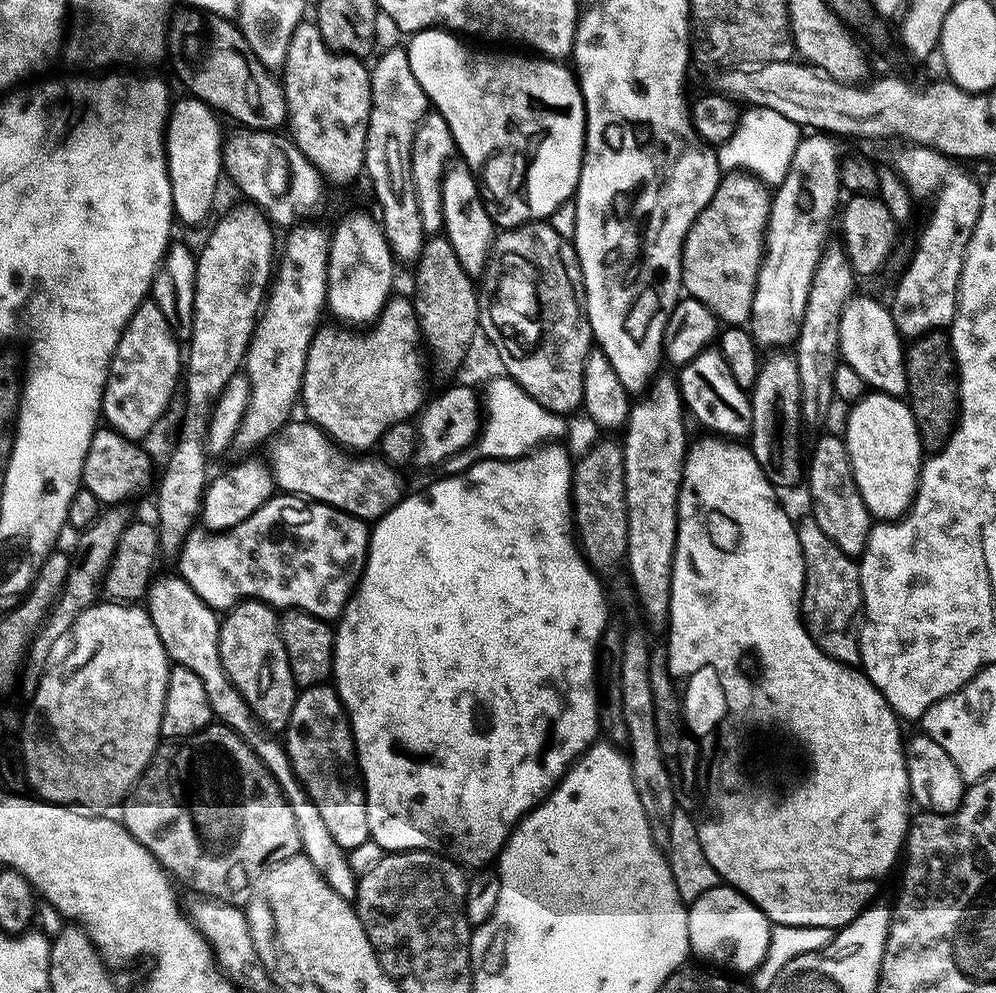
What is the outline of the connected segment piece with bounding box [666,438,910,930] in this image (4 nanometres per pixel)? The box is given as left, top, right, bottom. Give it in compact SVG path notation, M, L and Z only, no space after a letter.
M708 438L712 440L704 440L701 444L693 443L689 447L684 457L684 476L680 479L680 499L676 505L676 552L672 556L672 601L668 607L666 617L666 625L668 624L668 640L666 639L666 647L668 650L668 670L669 672L692 672L692 668L696 668L696 664L704 664L704 660L720 660L720 664L724 664L724 660L732 660L734 658L734 649L736 644L752 644L756 648L760 648L760 656L764 656L764 664L768 664L768 672L761 672L764 675L764 689L768 690L772 697L776 700L800 700L800 712L808 712L808 720L816 720L816 730L824 730L824 736L832 736L822 750L816 752L816 764L814 770L810 772L810 782L808 783L808 792L806 792L806 802L804 802L804 810L796 810L792 808L792 816L764 816L764 820L736 820L736 816L724 816L724 820L719 820L715 815L708 818L705 824L699 825L700 841L702 842L702 850L706 850L706 858L710 858L710 862L714 866L714 870L718 870L718 874L737 892L748 897L749 900L759 908L773 925L789 924L795 928L831 928L839 930L845 924L849 924L854 917L865 908L869 907L872 895L876 892L876 880L880 880L892 868L892 863L897 863L898 857L901 855L902 849L906 843L908 834L908 825L910 823L910 811L908 812L908 804L910 805L910 793L908 791L908 761L906 759L906 744L900 740L900 724L892 707L886 702L886 698L882 698L882 694L877 688L872 685L863 671L857 670L855 667L847 664L840 664L837 660L831 660L825 652L821 650L815 642L812 641L812 635L804 629L804 621L800 615L800 595L804 589L804 559L802 558L802 546L798 542L798 534L796 533L796 524L791 520L786 513L780 509L780 504L775 500L778 495L777 489L770 483L769 477L766 475L765 469L760 467L760 463L754 458L751 447L742 445L740 442L729 442L724 438Z

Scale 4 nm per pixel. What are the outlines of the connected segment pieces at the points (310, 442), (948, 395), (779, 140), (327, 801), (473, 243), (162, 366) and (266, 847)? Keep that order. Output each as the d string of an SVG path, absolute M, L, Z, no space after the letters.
M293 419L284 425L267 445L267 463L275 487L281 493L321 500L341 508L365 522L375 522L395 504L400 503L402 491L397 469L383 458L376 460L347 460L345 453L313 423Z
M944 330L925 332L904 348L904 369L908 379L906 403L912 410L920 446L925 453L935 454L944 449L958 423L958 369L952 355L952 342Z
M749 107L741 115L736 133L725 144L719 145L718 159L721 169L743 170L765 185L779 186L790 170L790 162L801 139L801 129L790 118L784 118L774 110Z
M316 710L316 724L312 726L296 726L296 722L288 722L288 727L283 729L282 743L288 750L288 757L292 763L292 769L300 779L300 785L308 793L308 797L318 806L318 814L322 814L322 822L326 822L326 830L330 830L330 838L338 842L338 846L345 850L360 848L370 840L370 826L366 822L366 802L364 801L364 781L360 775L360 765L353 766L352 774L344 776L340 772L340 762L356 762L356 758L350 758L350 754L356 754L356 746L352 732L342 732L342 730L352 730L348 722L336 720L334 710Z
M453 163L445 171L444 189L443 235L454 246L454 252L458 254L458 260L462 262L468 275L473 278L483 277L484 265L488 263L488 253L492 250L494 225L480 196L477 177L463 163Z
M151 298L136 307L108 365L102 416L115 431L133 442L143 441L143 436L159 422L176 392L176 379L179 381L182 376L182 348L168 325L169 313L160 307Z
M219 722L209 724L207 728L204 728L201 732L194 733L192 736L183 737L175 742L161 743L156 751L152 753L152 760L140 775L139 780L136 781L130 795L123 801L123 808L124 816L122 815L122 823L124 827L127 828L128 833L139 844L146 846L146 850L159 862L161 868L166 873L171 874L173 877L176 875L182 883L189 884L190 887L200 892L198 894L225 904L247 905L248 899L252 896L254 877L257 875L261 865L271 861L273 857L276 860L285 860L297 855L301 851L298 821L295 820L294 810L289 806L288 799L284 796L283 790L278 786L278 782L269 774L266 765L257 758L256 751L234 729L227 728L226 725Z

